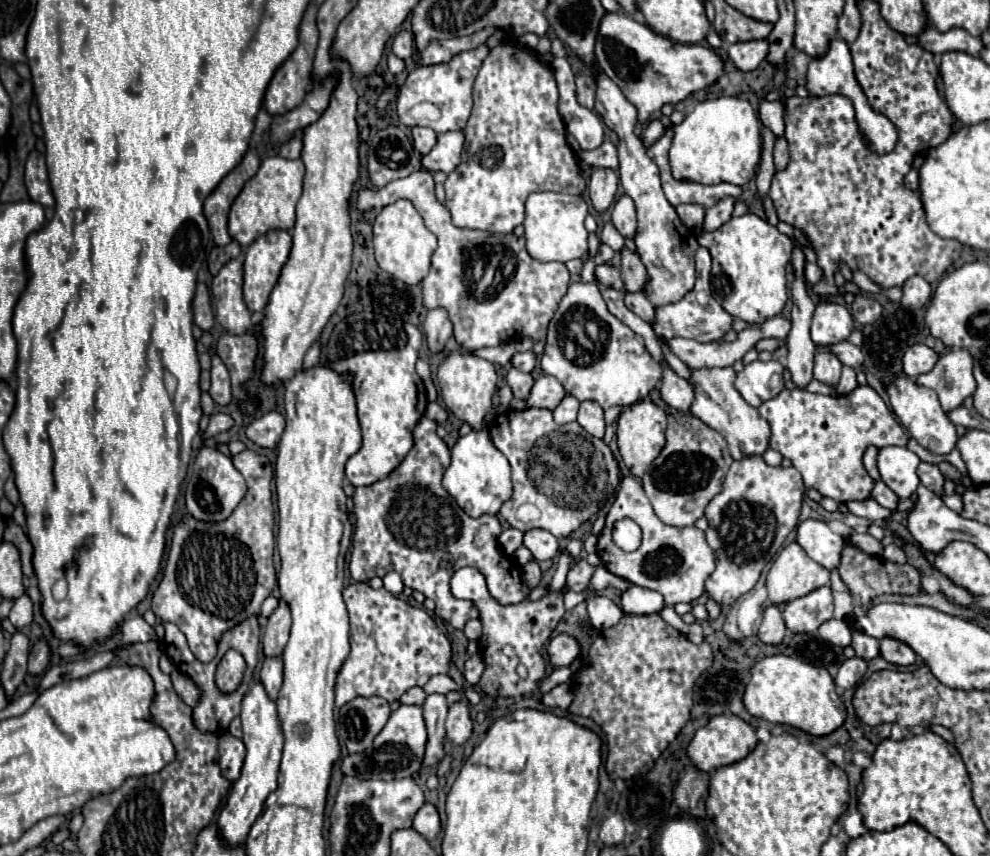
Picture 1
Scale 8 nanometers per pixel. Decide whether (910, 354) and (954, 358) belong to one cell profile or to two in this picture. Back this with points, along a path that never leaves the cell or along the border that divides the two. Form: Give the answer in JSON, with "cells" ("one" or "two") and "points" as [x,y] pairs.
{"cells":"two","points":[[916,380],[919,375],[928,373],[933,369],[940,355]]}

